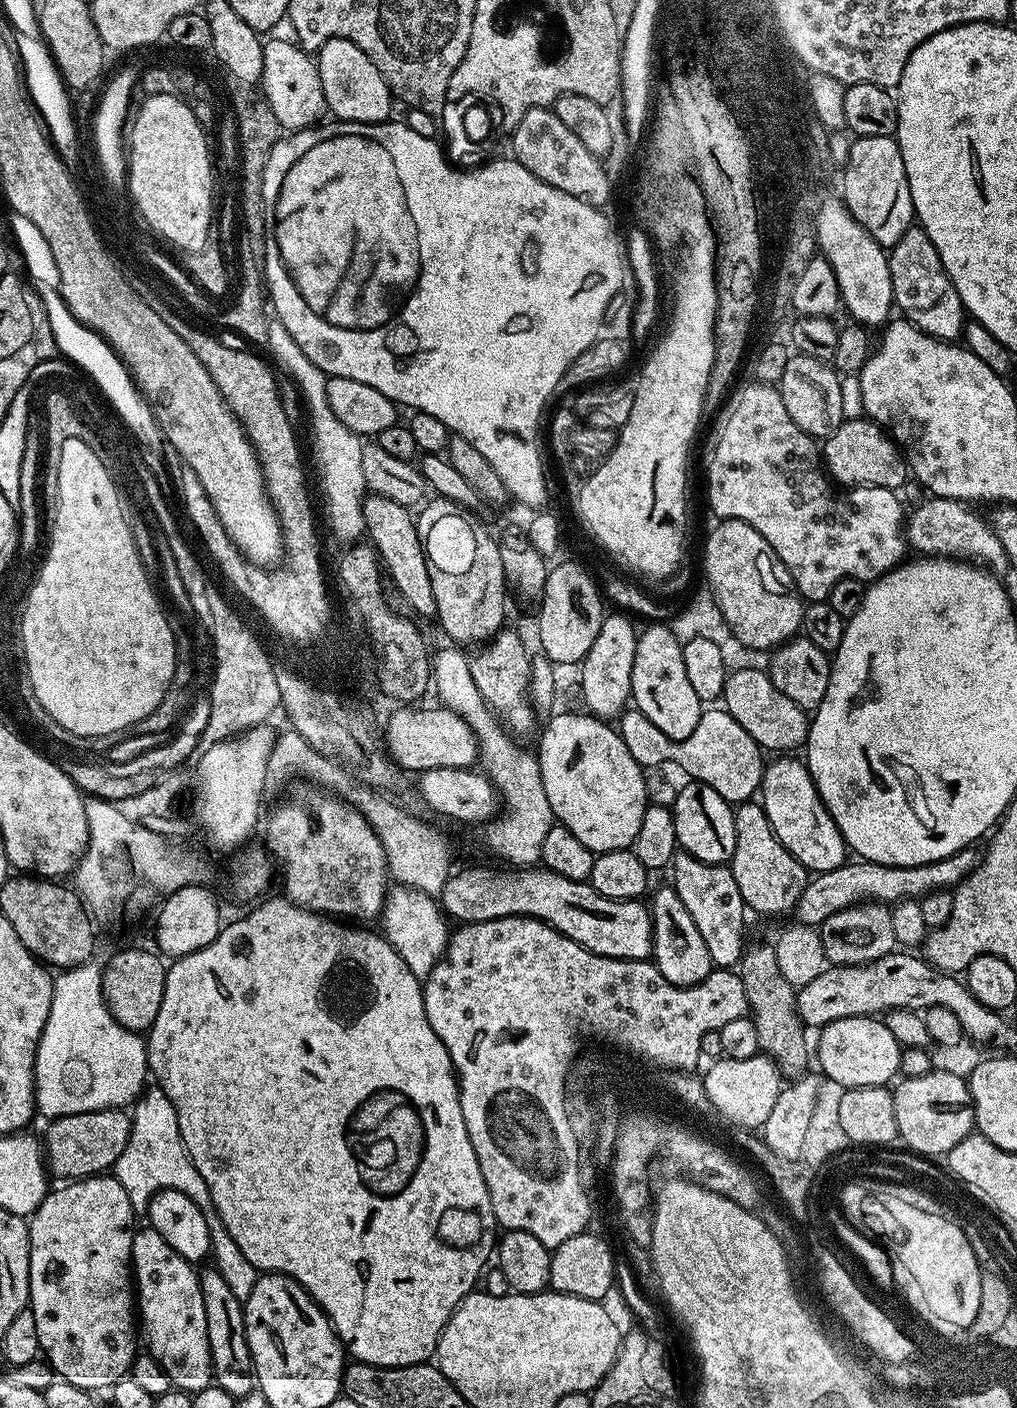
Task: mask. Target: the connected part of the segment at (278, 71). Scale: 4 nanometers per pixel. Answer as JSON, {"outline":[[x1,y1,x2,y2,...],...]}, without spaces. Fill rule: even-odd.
{"outline":[[269,39,265,43,260,84,264,96,268,99,268,105,274,110,274,118,278,118,281,129,311,128,321,119,320,115,325,115,328,106,322,94,320,69,317,61,305,52,299,43,289,40]]}

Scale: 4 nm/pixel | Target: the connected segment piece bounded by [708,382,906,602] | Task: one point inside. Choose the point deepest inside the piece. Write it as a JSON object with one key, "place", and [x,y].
{"place":[765,471]}

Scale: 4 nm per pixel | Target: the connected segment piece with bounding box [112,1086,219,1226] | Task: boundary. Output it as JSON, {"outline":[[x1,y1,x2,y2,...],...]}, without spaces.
{"outline":[[155,1086,147,1087,133,1111,135,1112,132,1112,128,1142,112,1167,112,1174,126,1190,133,1211,138,1214,145,1213,156,1193,163,1189,174,1189,186,1194,205,1212,209,1225,217,1225,219,1217,213,1209,209,1187,189,1158,182,1142,181,1131,178,1130,177,1112,166,1098,165,1092]]}

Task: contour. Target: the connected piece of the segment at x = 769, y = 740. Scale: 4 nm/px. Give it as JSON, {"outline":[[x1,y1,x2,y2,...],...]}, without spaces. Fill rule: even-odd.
{"outline":[[765,669,738,670,729,673,721,696,723,707,734,720,752,736,759,747,772,754,788,754,790,750,803,749,807,745,809,713,778,690]]}

